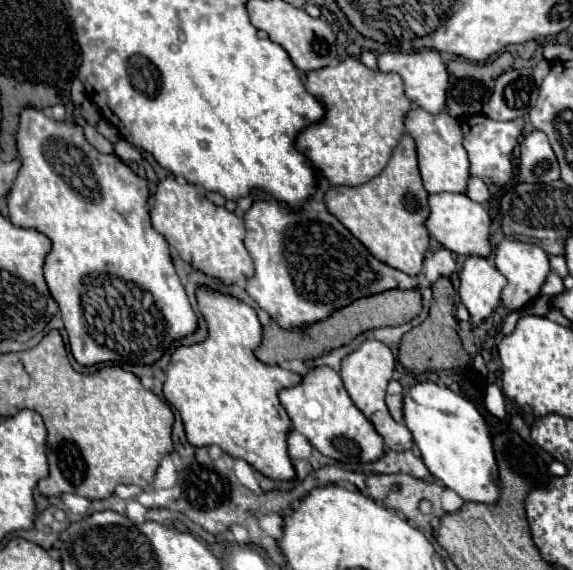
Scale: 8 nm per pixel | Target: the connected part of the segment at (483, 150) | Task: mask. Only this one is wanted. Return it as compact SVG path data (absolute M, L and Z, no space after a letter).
M477 115L473 119L463 121L465 137L463 137L463 147L469 153L469 173L483 179L485 183L495 183L495 185L505 185L511 179L513 165L511 165L511 153L517 145L519 135L523 133L523 119L513 119L513 121L495 121L487 119L485 115Z

